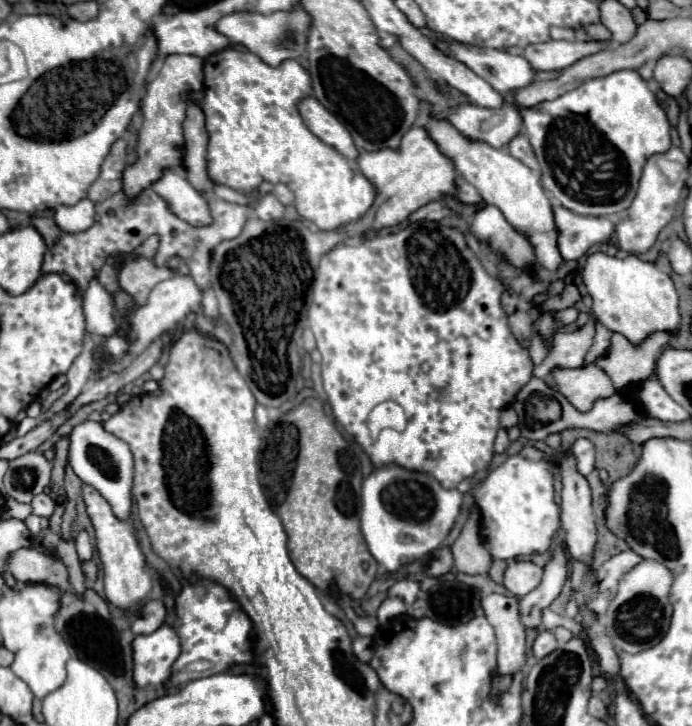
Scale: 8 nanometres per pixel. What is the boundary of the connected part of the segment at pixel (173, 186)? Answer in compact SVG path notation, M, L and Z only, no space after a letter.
M164 171L164 177L152 185L152 189L170 205L172 213L194 227L206 227L212 223L212 213L206 199L186 181L186 177Z

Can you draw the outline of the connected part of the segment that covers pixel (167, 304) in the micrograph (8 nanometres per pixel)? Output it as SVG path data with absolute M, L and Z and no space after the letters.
M176 275L172 279L166 279L162 283L158 283L148 301L144 305L140 305L134 313L132 313L132 327L130 331L122 331L124 337L132 343L130 345L130 353L138 355L140 351L144 351L160 333L174 329L178 323L182 323L190 313L196 313L200 307L200 299L202 299L202 291L200 287L194 283L194 279L190 275Z

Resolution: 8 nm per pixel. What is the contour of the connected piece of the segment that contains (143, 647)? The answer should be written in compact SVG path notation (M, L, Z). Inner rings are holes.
M162 625L150 635L136 635L132 643L134 685L156 687L166 683L170 667L180 655L180 639L170 625Z

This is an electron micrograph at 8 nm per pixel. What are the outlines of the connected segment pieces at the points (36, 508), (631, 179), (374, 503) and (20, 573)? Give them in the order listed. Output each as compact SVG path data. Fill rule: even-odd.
M41 493L36 495L32 500L32 512L35 515L42 517L50 517L54 512L55 503L54 500L47 494ZM42 499L42 501L40 501Z
M636 71L588 79L554 101L522 109L524 131L536 151L542 187L578 215L614 215L630 207L648 157L670 149L670 123Z
M396 465L374 469L362 483L362 535L368 551L386 573L400 573L406 565L430 555L448 537L462 505L458 489L442 489L426 473L412 473Z
M36 547L14 551L8 559L8 571L18 583L50 583L62 591L70 587L66 565L52 555L40 553Z

